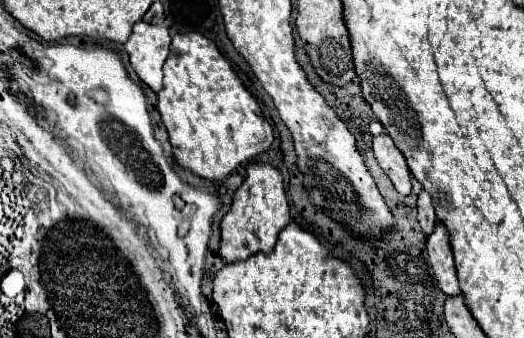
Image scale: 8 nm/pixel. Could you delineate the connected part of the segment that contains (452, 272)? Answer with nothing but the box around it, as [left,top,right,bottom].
[426,224,460,296]

